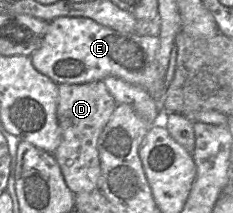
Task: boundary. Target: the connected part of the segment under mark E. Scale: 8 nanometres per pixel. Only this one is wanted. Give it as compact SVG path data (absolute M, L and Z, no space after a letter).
M58 17L49 22L48 30L42 37L40 47L30 56L34 68L50 78L57 85L85 84L102 81L106 77L118 77L127 83L142 87L161 108L168 85L165 76L160 75L157 63L159 48L158 36L141 36L135 32L121 32L100 25L92 19L85 17Z

